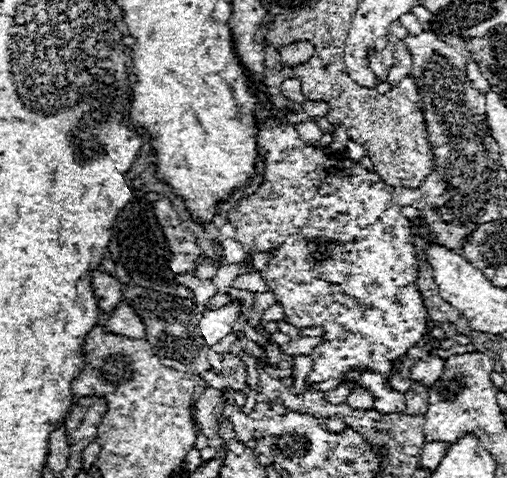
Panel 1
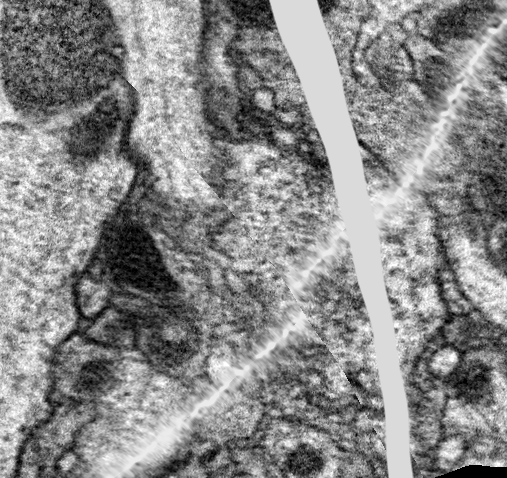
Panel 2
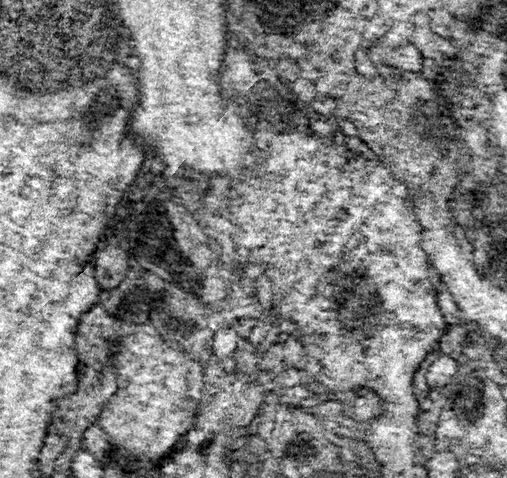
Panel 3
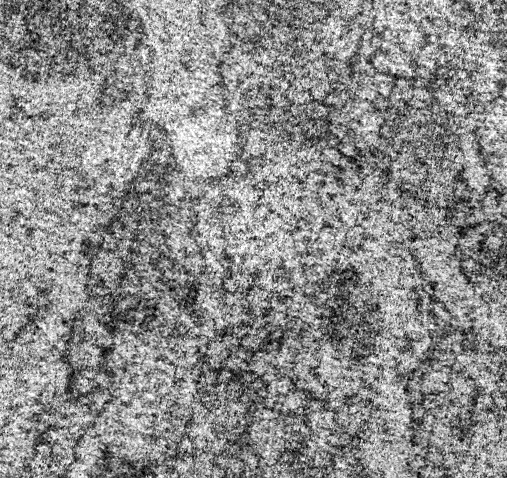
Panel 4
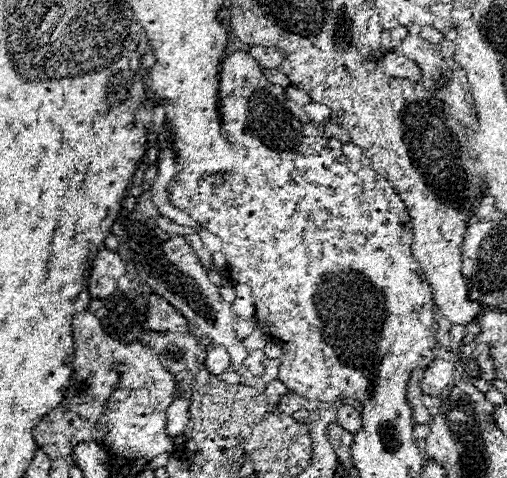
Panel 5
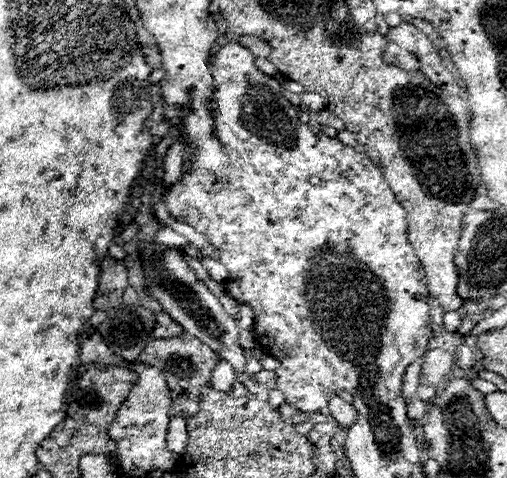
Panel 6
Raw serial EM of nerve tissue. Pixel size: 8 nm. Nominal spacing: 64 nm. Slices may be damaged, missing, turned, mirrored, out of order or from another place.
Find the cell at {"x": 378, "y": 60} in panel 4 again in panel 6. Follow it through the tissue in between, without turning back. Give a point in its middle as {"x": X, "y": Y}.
{"x": 395, "y": 55}

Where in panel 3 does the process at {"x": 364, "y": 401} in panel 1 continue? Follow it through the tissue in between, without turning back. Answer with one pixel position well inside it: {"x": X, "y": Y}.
{"x": 360, "y": 409}

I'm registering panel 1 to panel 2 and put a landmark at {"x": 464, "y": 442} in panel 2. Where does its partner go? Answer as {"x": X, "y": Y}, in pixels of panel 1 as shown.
{"x": 444, "y": 450}

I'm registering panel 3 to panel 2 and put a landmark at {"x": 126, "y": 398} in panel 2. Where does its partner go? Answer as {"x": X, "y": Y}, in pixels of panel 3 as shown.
{"x": 142, "y": 371}

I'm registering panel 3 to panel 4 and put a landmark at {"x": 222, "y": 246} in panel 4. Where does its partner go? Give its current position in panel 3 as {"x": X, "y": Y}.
{"x": 229, "y": 238}

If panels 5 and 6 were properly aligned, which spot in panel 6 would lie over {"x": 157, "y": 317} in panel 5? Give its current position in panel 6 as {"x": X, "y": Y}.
{"x": 161, "y": 328}

